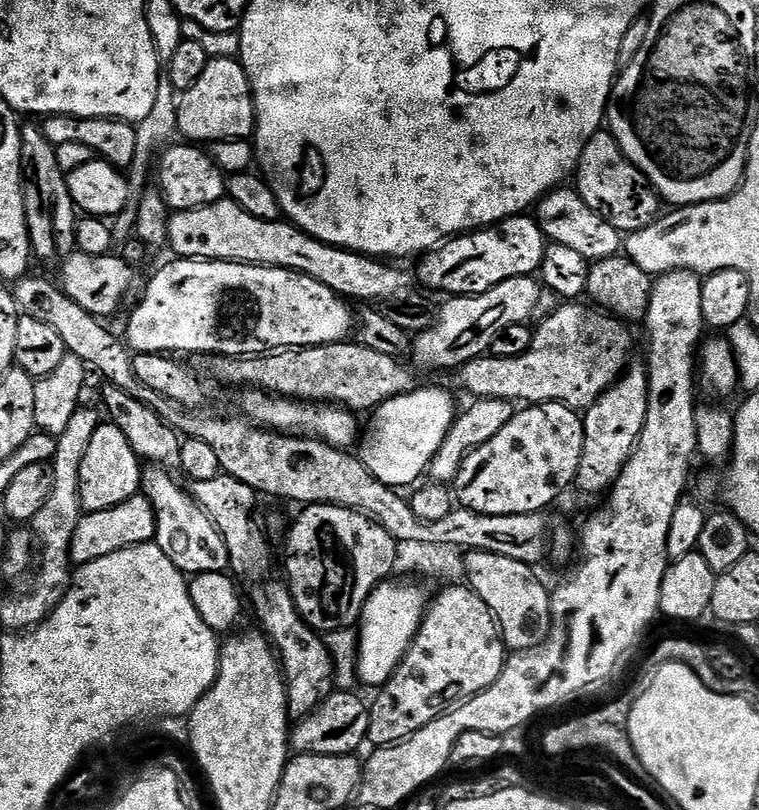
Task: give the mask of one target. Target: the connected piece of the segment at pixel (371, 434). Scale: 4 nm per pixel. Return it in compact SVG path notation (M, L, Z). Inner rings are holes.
M417 386L411 392L390 398L367 417L368 429L365 432L363 429L358 440L360 460L366 470L386 486L404 490L407 484L415 485L421 479L419 476L427 473L434 454L438 454L438 446L442 446L457 415L458 407L444 388Z

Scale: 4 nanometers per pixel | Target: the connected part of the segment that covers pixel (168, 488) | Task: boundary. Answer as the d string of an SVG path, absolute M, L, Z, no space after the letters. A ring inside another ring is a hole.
M148 466L142 472L142 494L152 503L156 511L155 544L178 566L178 570L189 577L207 572L222 572L228 568L228 551L226 542L222 542L222 534L210 522L210 518L198 506L191 491L176 481L175 475L169 474L163 468Z

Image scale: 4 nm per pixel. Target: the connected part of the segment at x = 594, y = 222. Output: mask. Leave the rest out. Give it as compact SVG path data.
M561 186L548 193L534 208L534 219L540 224L540 229L553 244L567 246L569 250L574 250L582 254L590 262L608 259L617 255L622 248L622 233L602 214L590 210L586 202L580 197L579 192L572 186Z

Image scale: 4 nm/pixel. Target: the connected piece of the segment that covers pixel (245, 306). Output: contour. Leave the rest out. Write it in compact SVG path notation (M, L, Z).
M172 258L165 268L160 268L152 276L148 290L140 306L128 320L128 338L126 344L136 354L176 354L172 352L196 352L210 356L262 356L281 351L285 348L313 348L323 344L343 344L354 332L354 312L351 312L349 301L339 296L334 290L322 286L314 278L301 272L291 272L285 268L265 268L259 264L234 264L230 260L185 260Z

